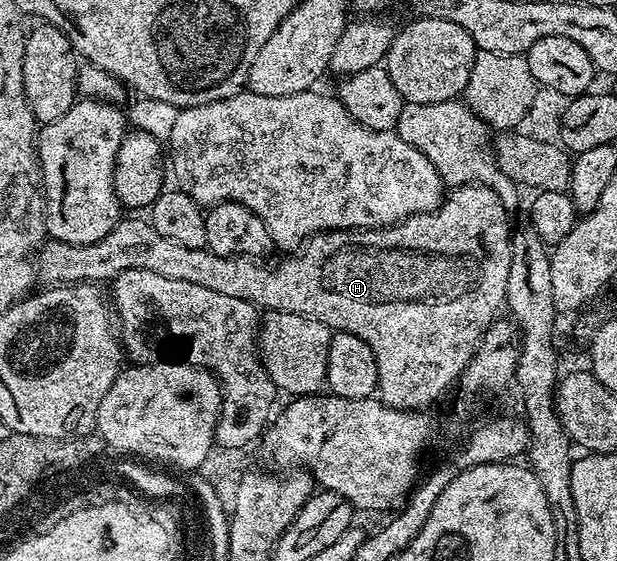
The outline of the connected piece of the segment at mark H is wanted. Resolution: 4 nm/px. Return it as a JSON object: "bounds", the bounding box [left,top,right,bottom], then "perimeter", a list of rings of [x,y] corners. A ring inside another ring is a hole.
{"bounds":[35,184,513,411],"perimeter":[[[468,184],[461,185],[457,188],[450,188],[446,192],[441,206],[438,209],[433,209],[430,213],[416,213],[408,217],[406,221],[398,221],[395,225],[382,225],[380,229],[332,229],[329,233],[315,233],[308,241],[302,244],[301,248],[290,252],[288,255],[282,259],[278,265],[265,265],[269,263],[258,263],[254,258],[251,257],[220,257],[215,255],[208,247],[203,249],[188,249],[183,247],[183,243],[175,243],[171,239],[163,239],[163,235],[159,235],[159,231],[155,231],[155,227],[148,220],[142,219],[140,221],[140,216],[129,215],[124,219],[118,221],[117,226],[113,228],[107,235],[103,235],[103,239],[99,239],[99,243],[91,243],[90,245],[72,245],[71,243],[63,243],[62,241],[55,241],[52,239],[46,240],[45,244],[41,246],[39,252],[35,257],[35,273],[39,278],[40,284],[45,287],[52,287],[54,285],[76,285],[78,283],[102,283],[101,281],[108,282],[110,279],[117,277],[123,271],[131,271],[132,269],[142,269],[143,271],[155,271],[155,275],[167,275],[167,279],[183,279],[187,283],[199,283],[199,287],[207,287],[207,291],[219,291],[222,295],[231,295],[231,299],[243,299],[244,301],[249,301],[252,305],[257,306],[258,310],[261,311],[272,311],[274,313],[294,313],[295,315],[303,315],[304,317],[314,317],[319,319],[319,323],[326,325],[331,331],[336,331],[339,333],[350,333],[351,335],[359,335],[359,339],[363,339],[363,343],[367,343],[371,347],[371,351],[375,355],[375,363],[377,364],[377,392],[376,396],[380,401],[387,407],[392,409],[407,409],[410,411],[425,411],[428,410],[428,405],[432,401],[437,401],[445,393],[445,388],[449,384],[456,382],[460,378],[461,373],[469,366],[469,360],[473,358],[473,354],[477,352],[477,347],[481,343],[482,337],[485,336],[485,332],[489,330],[489,326],[493,324],[494,321],[498,320],[500,311],[502,312],[503,306],[505,305],[505,284],[507,283],[507,271],[511,271],[511,255],[513,254],[513,243],[511,240],[511,224],[509,225],[510,214],[507,212],[506,205],[499,199],[499,195],[495,191],[489,189],[488,185],[484,184]]]}

